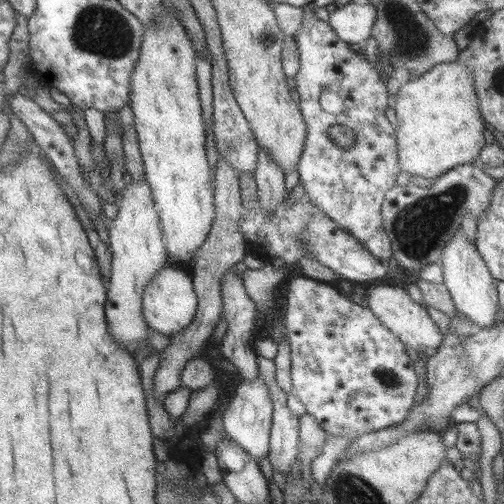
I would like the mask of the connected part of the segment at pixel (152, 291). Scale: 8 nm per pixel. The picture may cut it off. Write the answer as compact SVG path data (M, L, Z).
M170 262L164 265L164 268L144 288L143 313L146 324L169 338L188 328L195 317L197 304L191 270L179 264Z

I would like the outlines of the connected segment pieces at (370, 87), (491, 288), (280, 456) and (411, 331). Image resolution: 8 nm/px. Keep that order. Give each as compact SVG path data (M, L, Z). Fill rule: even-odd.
M305 12L304 19L302 19L302 27L300 27L299 33L295 36L299 58L300 58L300 68L298 74L295 76L297 80L297 91L300 97L299 109L302 113L303 120L307 126L307 137L305 140L303 155L301 156L300 162L297 166L297 171L299 174L299 183L302 184L305 190L305 194L310 198L311 201L328 217L331 218L336 226L339 226L342 230L352 234L354 238L357 238L367 248L371 254L378 259L378 261L388 264L393 255L393 250L391 249L391 240L389 239L388 233L383 225L383 218L381 215L381 208L388 194L389 190L392 190L396 183L396 176L400 174L401 166L398 156L397 147L397 132L395 126L390 124L388 118L386 117L386 109L388 106L388 93L386 89L385 80L381 77L381 74L376 70L367 59L360 57L359 52L352 51L348 43L344 43L340 40L340 37L332 30L328 22L320 21L315 12ZM333 125L342 125L346 128L350 128L352 132L357 134L356 144L349 148L348 150L340 148L337 144L330 138L330 128Z
M461 231L449 241L442 251L440 264L443 267L443 282L450 291L453 304L478 328L490 328L497 324L499 310L497 281L489 271L486 262L480 257L475 244L468 241Z
M256 355L259 376L263 378L272 399L272 426L269 438L269 453L272 469L288 476L299 453L299 417L290 412L287 393L278 386L274 359Z
M374 285L368 288L370 310L384 323L406 346L416 352L436 352L442 344L443 335L438 324L428 315L423 304L416 303L406 291L405 285Z

